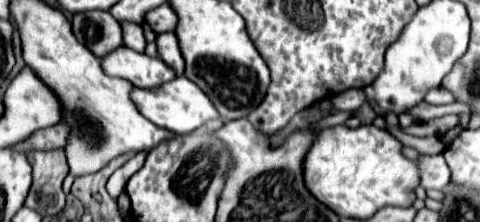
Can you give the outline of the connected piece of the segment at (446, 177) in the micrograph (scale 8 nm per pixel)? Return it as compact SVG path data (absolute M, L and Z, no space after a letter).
M418 155L416 159L420 171L420 185L424 189L444 189L450 183L450 169L444 157L438 155Z

